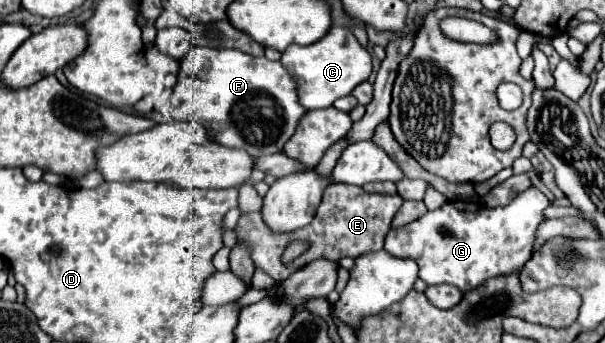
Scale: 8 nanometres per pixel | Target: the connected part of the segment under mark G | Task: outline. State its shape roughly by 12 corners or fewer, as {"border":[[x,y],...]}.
{"border":[[549,199],[447,201],[387,233],[427,285],[471,291],[533,255]]}

